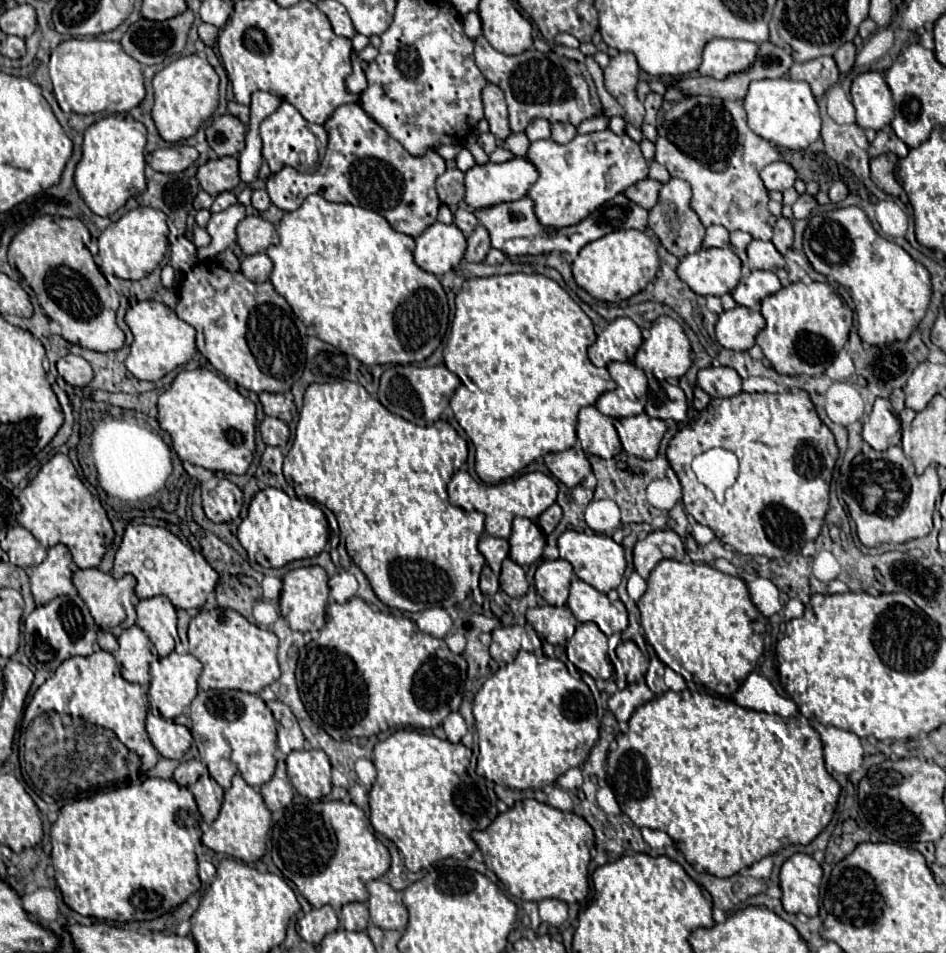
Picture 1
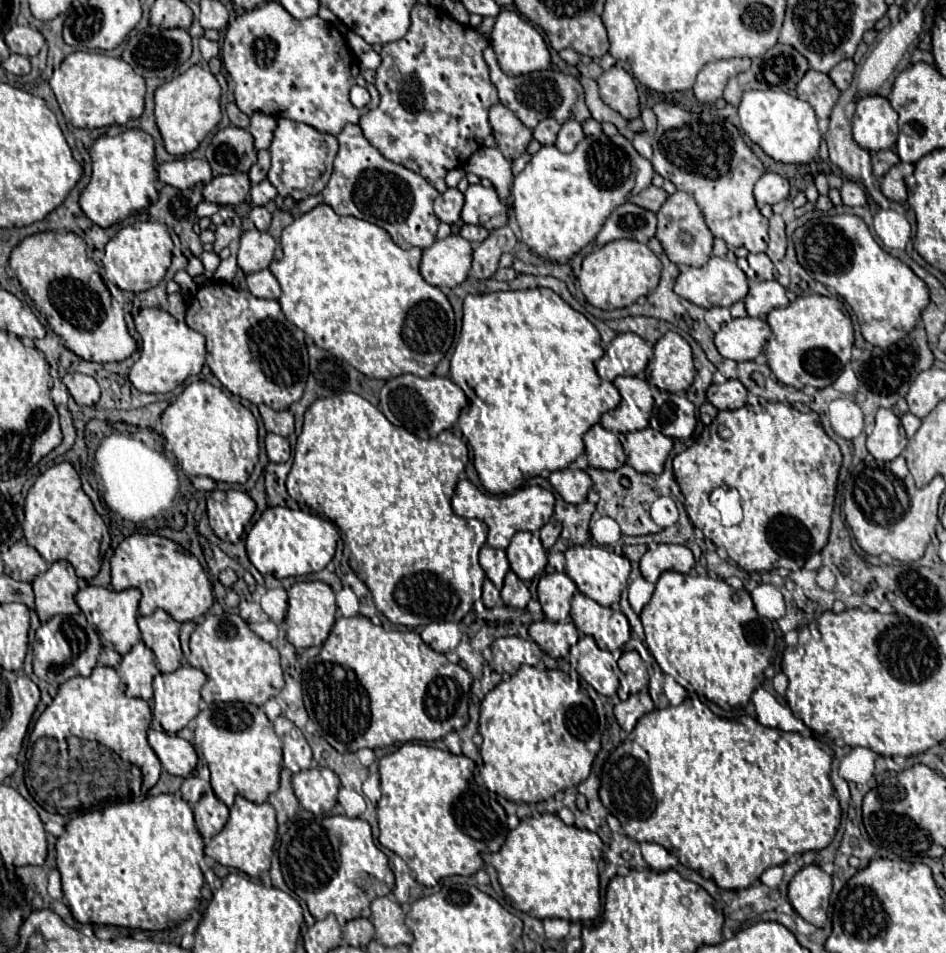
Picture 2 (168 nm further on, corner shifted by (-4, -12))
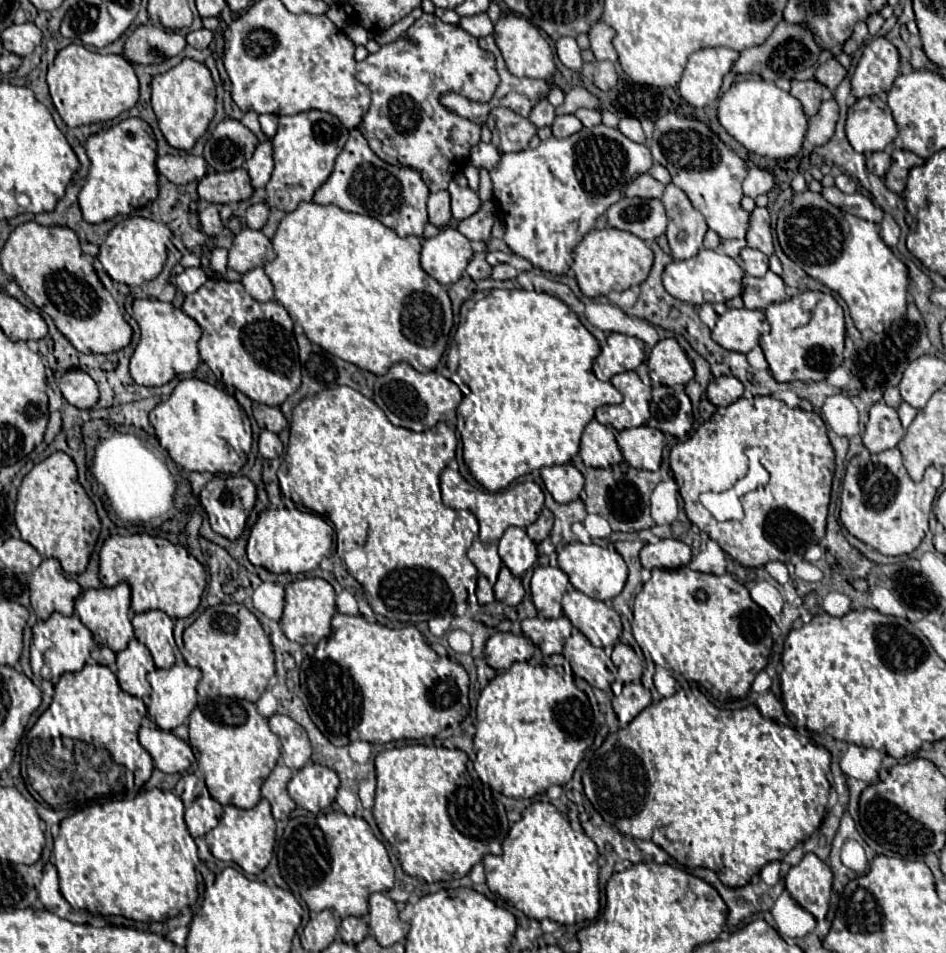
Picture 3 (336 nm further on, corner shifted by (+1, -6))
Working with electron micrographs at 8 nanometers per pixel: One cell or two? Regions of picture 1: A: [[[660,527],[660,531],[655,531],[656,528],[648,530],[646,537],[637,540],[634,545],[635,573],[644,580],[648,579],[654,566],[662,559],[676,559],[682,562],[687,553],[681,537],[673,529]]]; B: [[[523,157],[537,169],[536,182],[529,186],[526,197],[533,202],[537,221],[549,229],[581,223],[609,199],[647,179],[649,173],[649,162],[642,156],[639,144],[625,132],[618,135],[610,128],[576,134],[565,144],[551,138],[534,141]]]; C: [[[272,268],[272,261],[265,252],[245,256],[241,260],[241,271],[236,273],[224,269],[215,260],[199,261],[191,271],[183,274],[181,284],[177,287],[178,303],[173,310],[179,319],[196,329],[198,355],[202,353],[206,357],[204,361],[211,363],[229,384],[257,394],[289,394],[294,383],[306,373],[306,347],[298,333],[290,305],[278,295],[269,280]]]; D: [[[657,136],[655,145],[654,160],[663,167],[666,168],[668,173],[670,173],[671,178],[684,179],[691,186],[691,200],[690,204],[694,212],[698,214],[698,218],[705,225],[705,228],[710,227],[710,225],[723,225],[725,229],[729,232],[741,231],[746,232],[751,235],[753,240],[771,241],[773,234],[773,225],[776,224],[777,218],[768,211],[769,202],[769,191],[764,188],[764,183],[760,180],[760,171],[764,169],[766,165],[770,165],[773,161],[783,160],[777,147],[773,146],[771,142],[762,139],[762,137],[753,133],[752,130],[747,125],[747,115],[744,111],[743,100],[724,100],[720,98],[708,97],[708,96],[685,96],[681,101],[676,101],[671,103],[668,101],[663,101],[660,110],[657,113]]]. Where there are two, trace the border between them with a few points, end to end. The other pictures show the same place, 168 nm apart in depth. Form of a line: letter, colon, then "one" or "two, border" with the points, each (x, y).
A: one
B: one
C: two, border (241, 271), (254, 282), (269, 280)
D: one

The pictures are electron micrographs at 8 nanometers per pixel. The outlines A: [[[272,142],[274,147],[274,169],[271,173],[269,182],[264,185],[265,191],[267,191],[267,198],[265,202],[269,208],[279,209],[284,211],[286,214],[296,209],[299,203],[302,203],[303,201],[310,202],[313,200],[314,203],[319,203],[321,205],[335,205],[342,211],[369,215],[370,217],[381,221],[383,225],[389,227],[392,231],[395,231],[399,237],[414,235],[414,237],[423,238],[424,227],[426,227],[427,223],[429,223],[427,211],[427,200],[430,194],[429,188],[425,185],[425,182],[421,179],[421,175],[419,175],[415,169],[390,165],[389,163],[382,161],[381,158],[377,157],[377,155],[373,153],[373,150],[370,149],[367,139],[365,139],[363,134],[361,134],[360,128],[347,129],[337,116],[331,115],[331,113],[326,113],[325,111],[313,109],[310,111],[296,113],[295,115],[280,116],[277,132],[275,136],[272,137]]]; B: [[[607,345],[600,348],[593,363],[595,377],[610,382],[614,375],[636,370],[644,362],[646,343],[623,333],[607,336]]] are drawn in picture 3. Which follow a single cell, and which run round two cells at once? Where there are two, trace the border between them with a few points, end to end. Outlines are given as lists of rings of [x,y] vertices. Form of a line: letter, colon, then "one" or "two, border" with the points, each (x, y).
A: two, border (350, 129), (343, 148), (336, 156), (330, 174), (314, 192), (312, 199)
B: one

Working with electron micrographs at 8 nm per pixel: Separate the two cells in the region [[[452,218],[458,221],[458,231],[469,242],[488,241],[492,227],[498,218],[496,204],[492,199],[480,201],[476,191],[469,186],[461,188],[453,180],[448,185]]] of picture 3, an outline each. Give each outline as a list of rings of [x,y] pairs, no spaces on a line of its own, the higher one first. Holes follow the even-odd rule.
[[[453,180],[448,185],[452,218],[458,222],[471,217],[481,207],[480,197],[469,186],[461,188]]]
[[[492,199],[481,202],[479,211],[475,212],[471,217],[458,222],[458,231],[465,235],[469,242],[472,241],[488,241],[491,237],[492,227],[498,218],[496,204]]]

